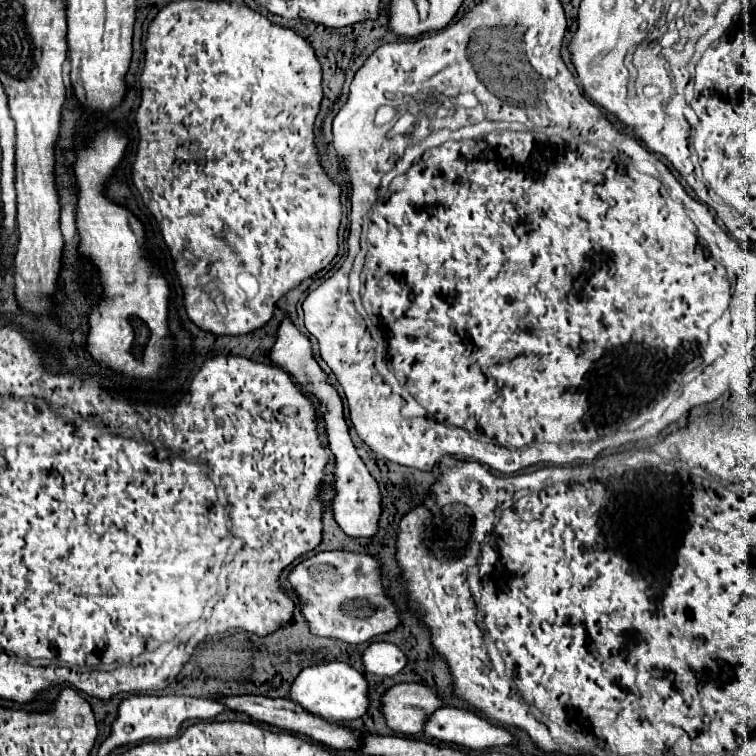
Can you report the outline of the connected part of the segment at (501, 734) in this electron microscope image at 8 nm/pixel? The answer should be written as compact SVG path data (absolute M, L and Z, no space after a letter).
M440 708L428 720L424 734L438 742L456 744L468 750L486 750L492 746L516 744L512 736L502 726L492 724L488 718L466 710L466 708Z

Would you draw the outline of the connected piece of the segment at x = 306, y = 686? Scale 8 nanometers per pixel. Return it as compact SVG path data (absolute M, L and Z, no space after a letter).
M324 662L304 668L300 676L294 680L290 690L290 698L300 706L304 706L308 712L336 722L362 718L370 708L368 694L370 694L370 686L364 674L346 662Z

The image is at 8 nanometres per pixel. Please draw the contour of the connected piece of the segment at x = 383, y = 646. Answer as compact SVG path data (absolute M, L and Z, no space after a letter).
M372 642L364 652L362 660L364 660L364 668L378 676L394 676L408 662L404 652L390 642Z

